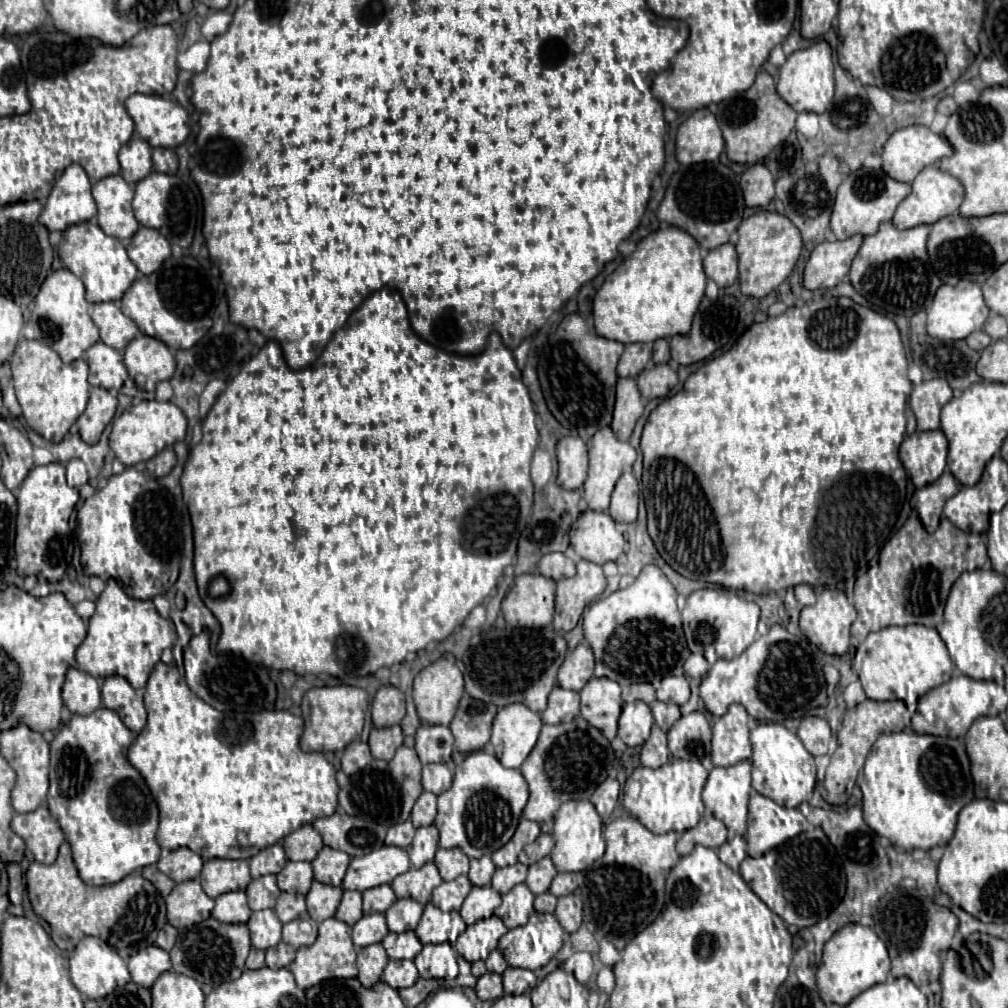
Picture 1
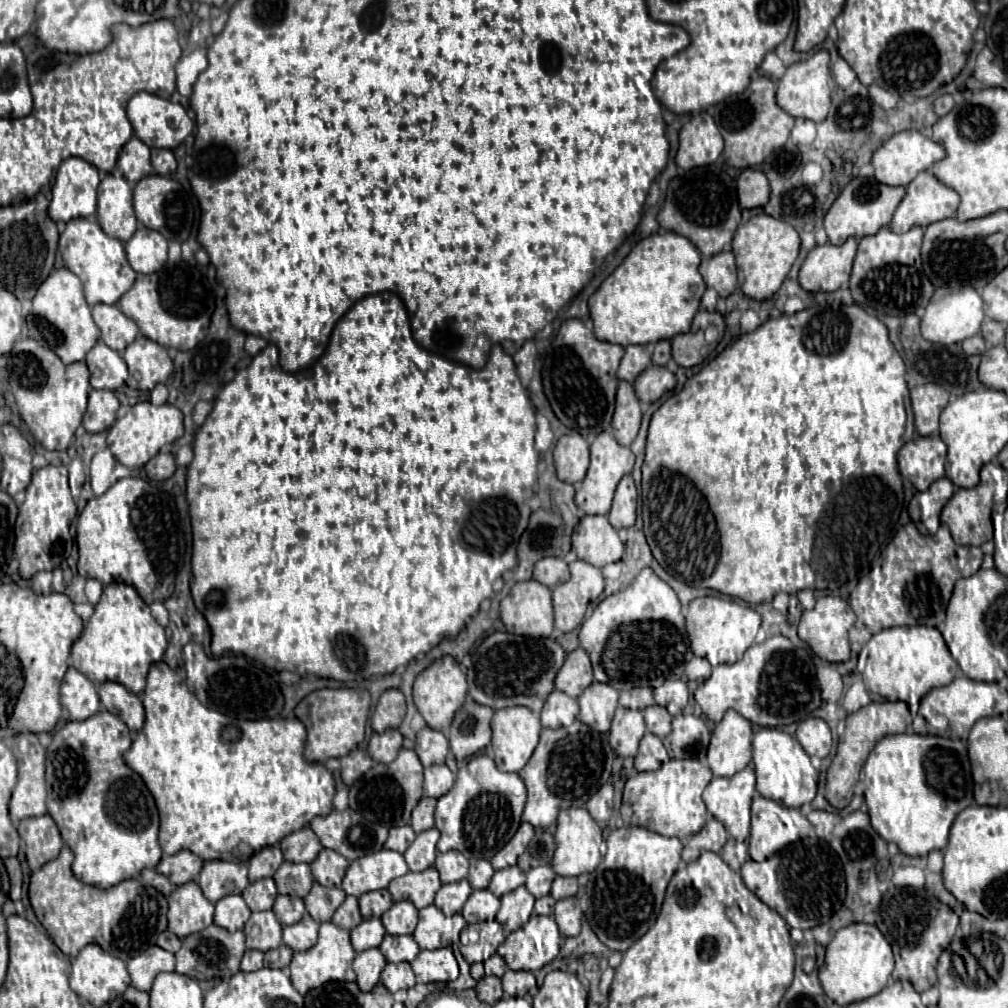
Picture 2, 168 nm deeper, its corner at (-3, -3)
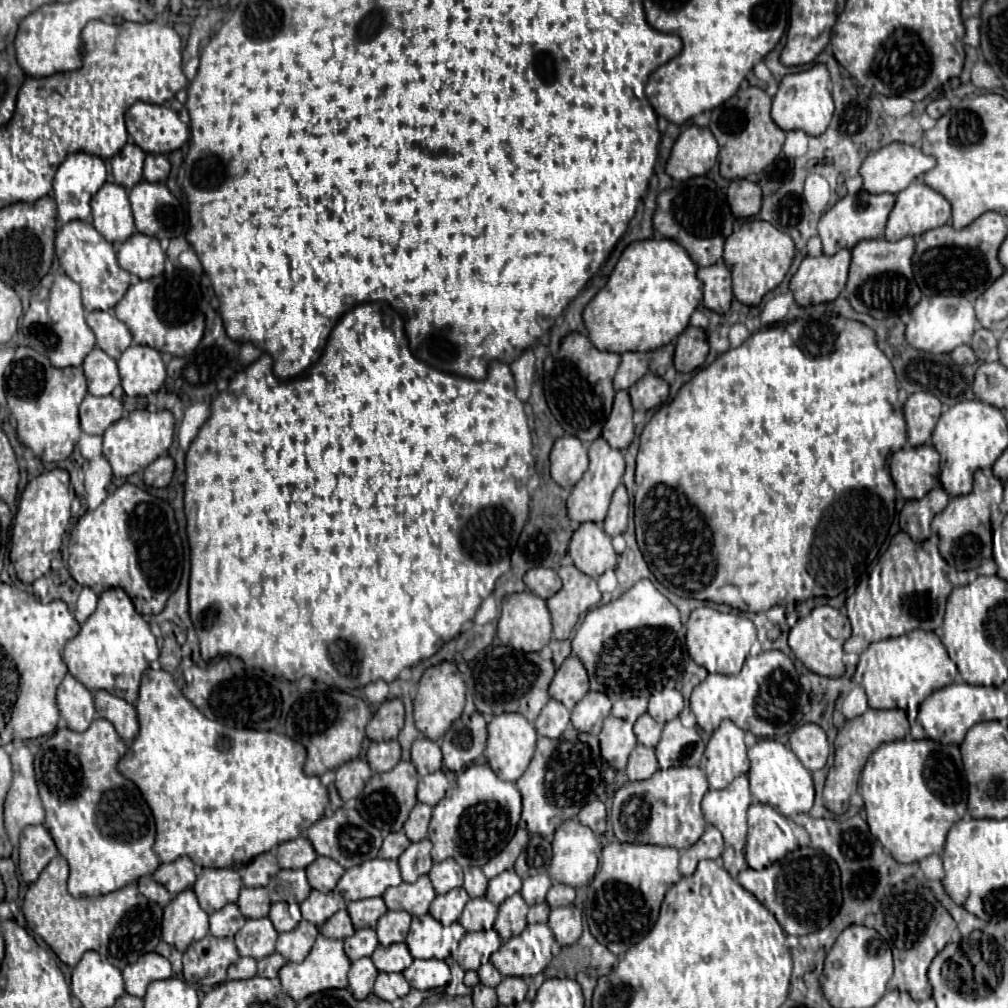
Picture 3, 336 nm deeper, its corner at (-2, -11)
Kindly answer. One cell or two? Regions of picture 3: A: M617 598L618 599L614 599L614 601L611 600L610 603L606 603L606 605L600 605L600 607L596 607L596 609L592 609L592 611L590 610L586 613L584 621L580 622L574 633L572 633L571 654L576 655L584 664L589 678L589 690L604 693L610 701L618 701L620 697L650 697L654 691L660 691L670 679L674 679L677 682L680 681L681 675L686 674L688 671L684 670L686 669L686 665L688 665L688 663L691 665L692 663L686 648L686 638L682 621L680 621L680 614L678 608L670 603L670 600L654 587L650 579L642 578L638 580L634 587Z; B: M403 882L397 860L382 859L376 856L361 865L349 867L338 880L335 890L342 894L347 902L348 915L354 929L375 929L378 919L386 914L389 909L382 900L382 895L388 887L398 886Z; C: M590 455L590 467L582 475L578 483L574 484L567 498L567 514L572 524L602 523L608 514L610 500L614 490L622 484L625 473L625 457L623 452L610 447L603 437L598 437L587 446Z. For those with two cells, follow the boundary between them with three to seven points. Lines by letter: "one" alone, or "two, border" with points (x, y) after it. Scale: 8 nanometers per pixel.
A: one
B: two, border (380, 896), (359, 898), (347, 902)
C: one

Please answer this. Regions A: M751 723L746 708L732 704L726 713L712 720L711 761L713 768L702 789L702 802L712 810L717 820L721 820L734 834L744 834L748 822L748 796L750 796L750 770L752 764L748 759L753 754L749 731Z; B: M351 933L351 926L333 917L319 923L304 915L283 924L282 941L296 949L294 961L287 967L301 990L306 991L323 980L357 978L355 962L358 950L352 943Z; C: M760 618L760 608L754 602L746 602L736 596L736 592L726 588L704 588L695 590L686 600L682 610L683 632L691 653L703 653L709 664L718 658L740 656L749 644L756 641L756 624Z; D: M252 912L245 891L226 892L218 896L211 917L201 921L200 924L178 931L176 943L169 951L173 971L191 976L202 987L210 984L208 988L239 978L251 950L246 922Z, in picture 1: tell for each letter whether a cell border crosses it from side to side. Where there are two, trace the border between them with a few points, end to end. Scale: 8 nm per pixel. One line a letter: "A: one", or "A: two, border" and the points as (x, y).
A: two, border (747, 760), (744, 759), (731, 765), (715, 765), (713, 767)
B: two, border (319, 923), (317, 935), (312, 943), (296, 949)
C: one
D: two, border (211, 917), (228, 923), (245, 923)

